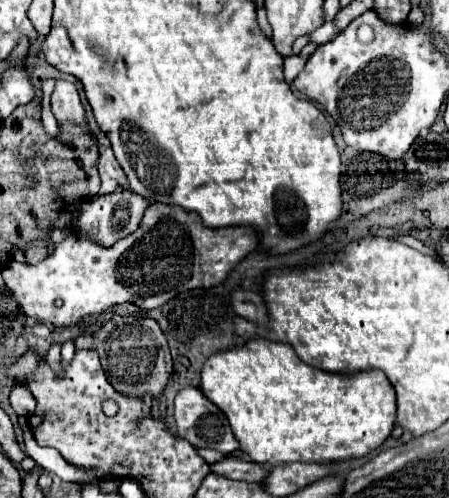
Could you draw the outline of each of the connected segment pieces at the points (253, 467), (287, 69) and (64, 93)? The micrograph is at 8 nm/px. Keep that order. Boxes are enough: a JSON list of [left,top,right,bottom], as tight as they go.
[[210,456,268,482],[284,56,304,84],[52,80,88,128]]

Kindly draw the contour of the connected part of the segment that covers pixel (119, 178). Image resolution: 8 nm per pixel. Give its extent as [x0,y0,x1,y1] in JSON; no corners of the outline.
[98,148,128,196]

